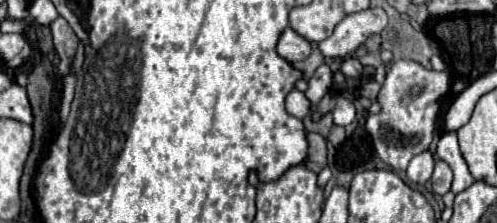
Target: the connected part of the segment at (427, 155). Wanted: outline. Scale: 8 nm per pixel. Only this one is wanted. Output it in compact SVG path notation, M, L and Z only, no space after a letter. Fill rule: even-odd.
M421 152L417 154L411 162L409 162L409 168L407 168L407 178L411 182L417 182L417 184L425 184L431 174L433 174L433 164L435 164L435 158L431 152Z

